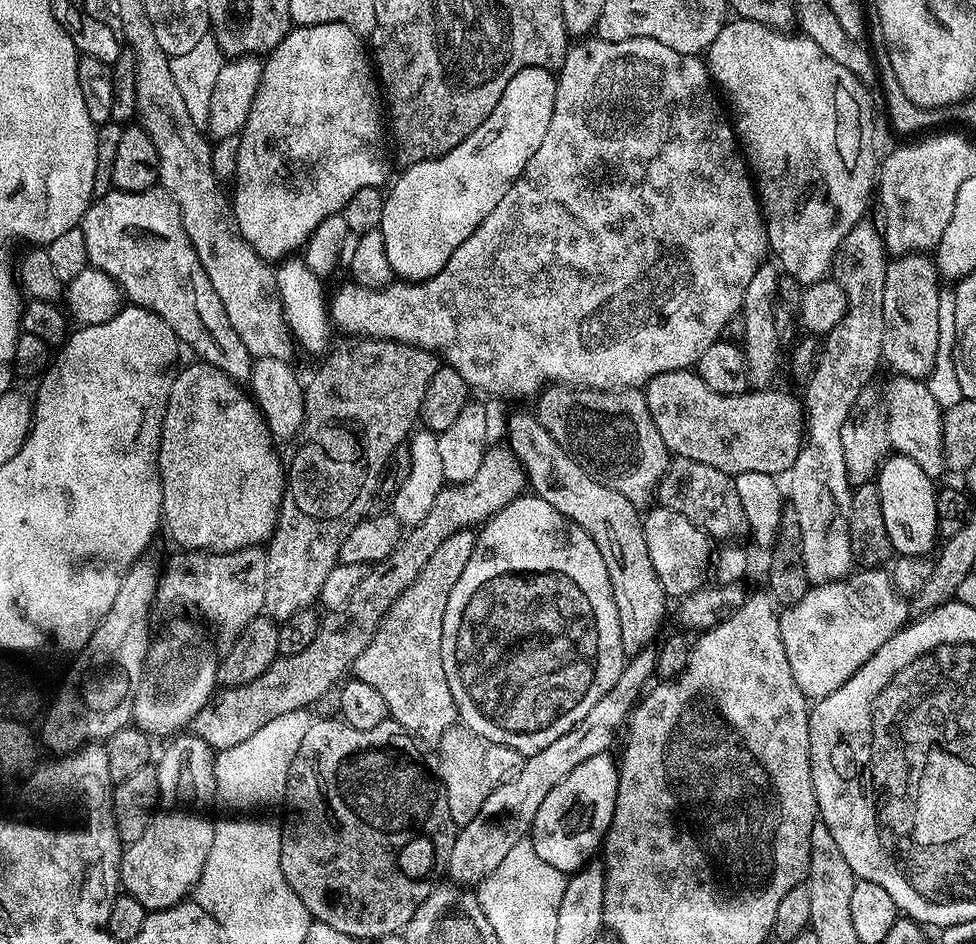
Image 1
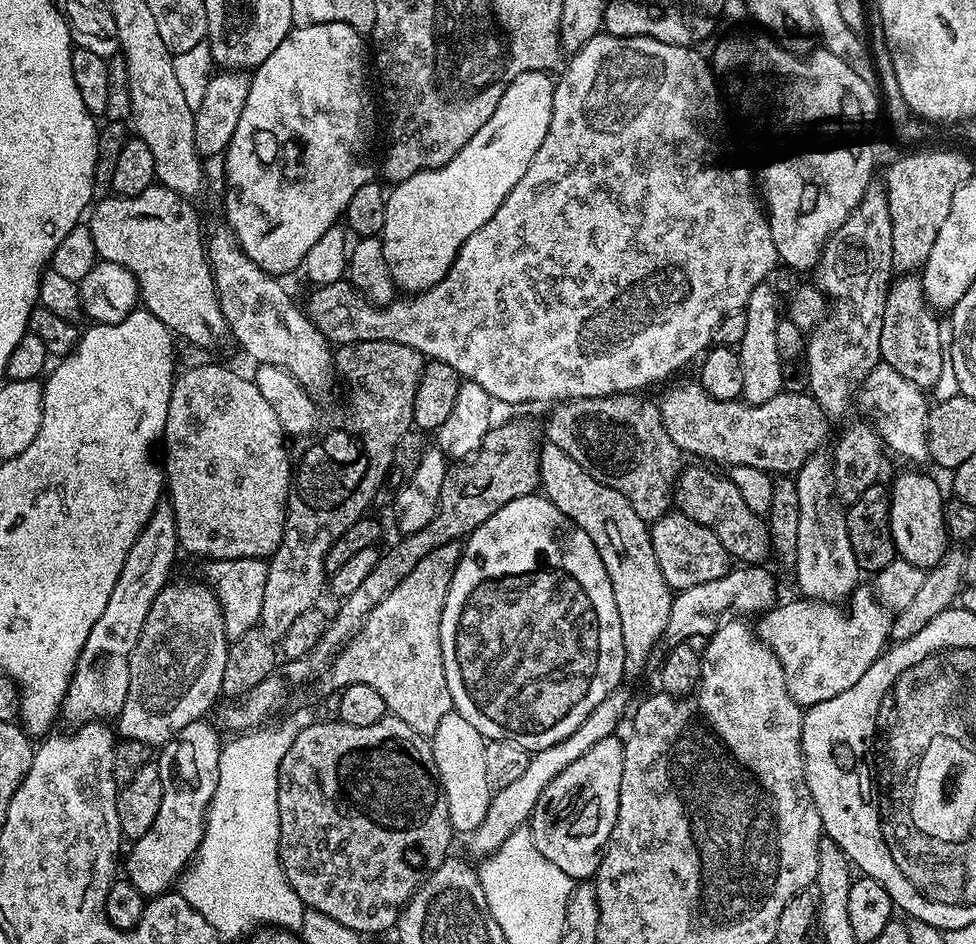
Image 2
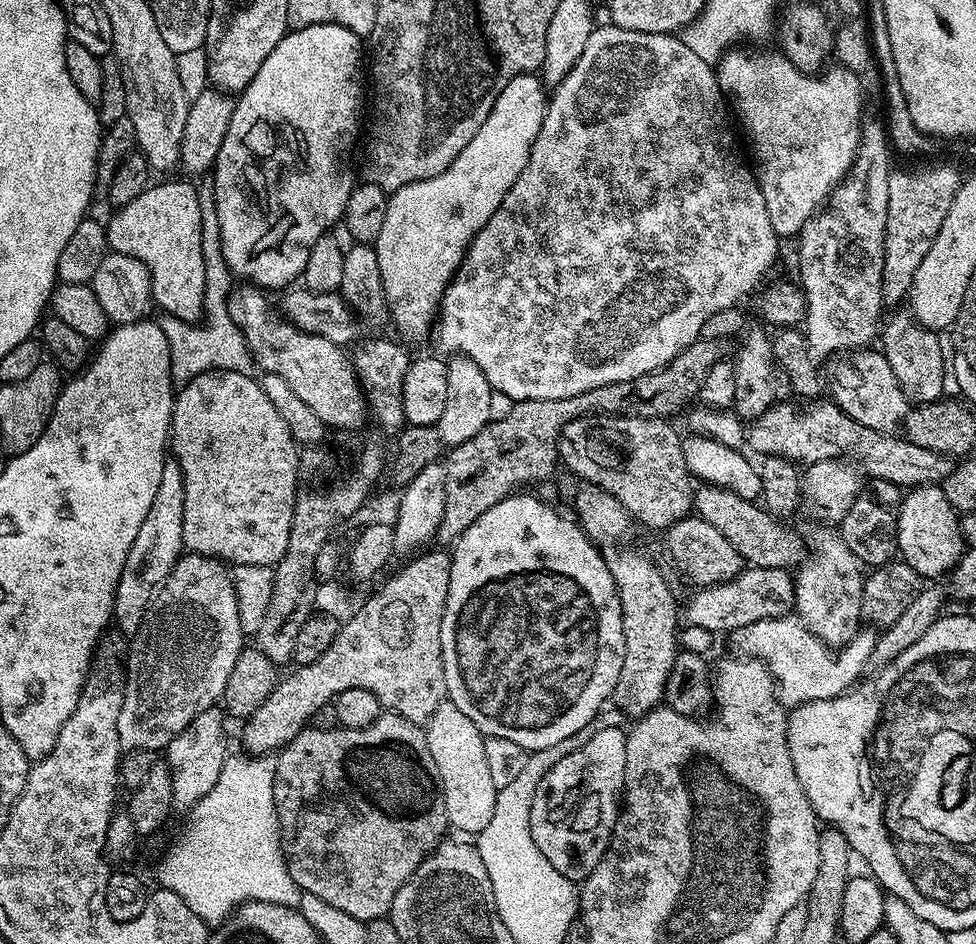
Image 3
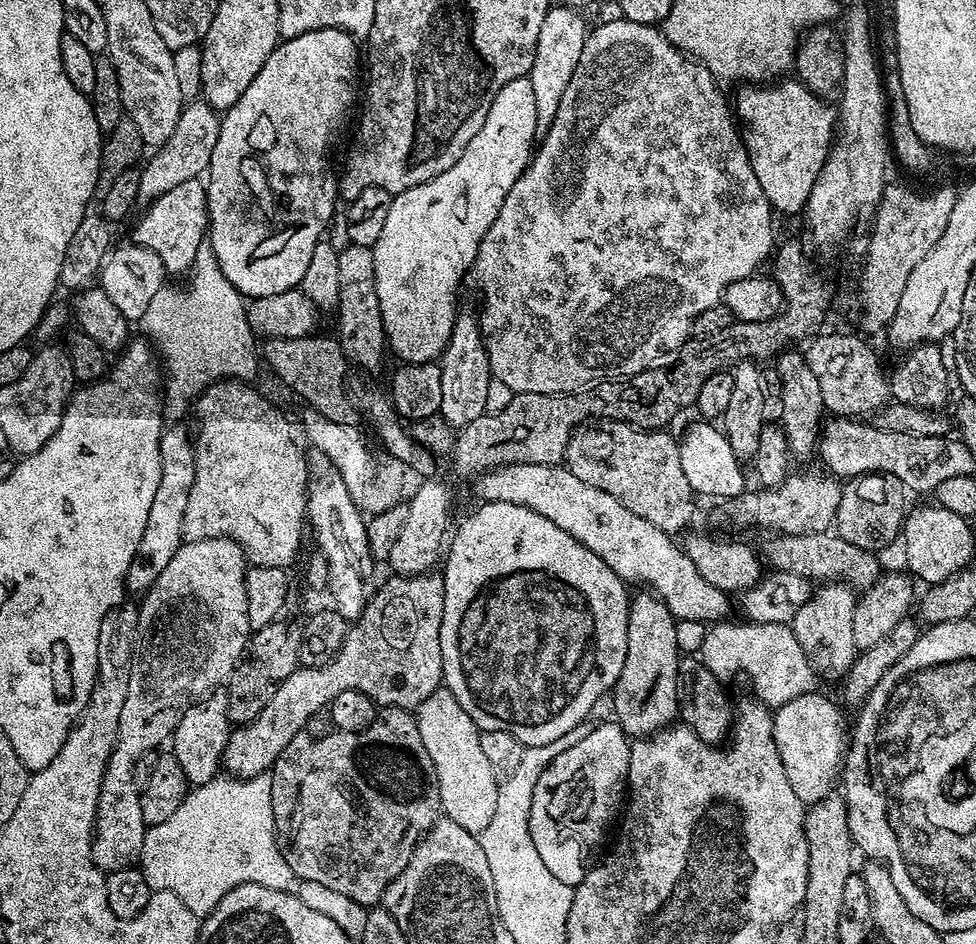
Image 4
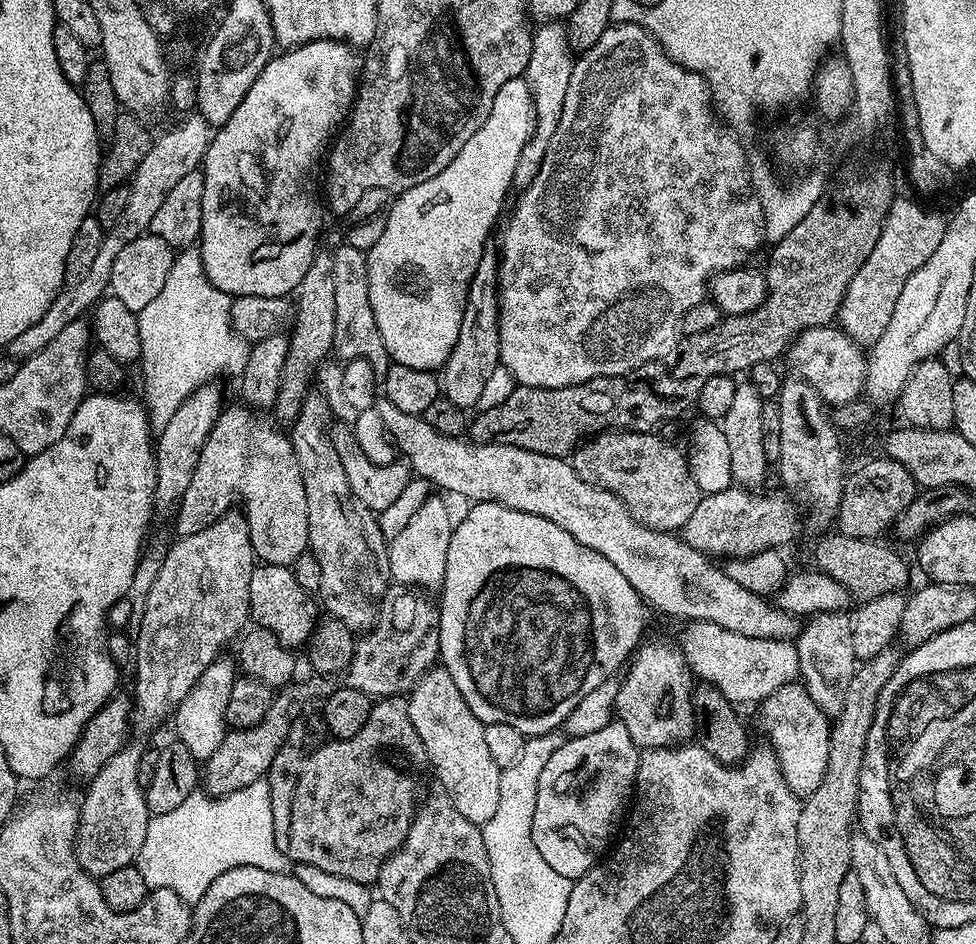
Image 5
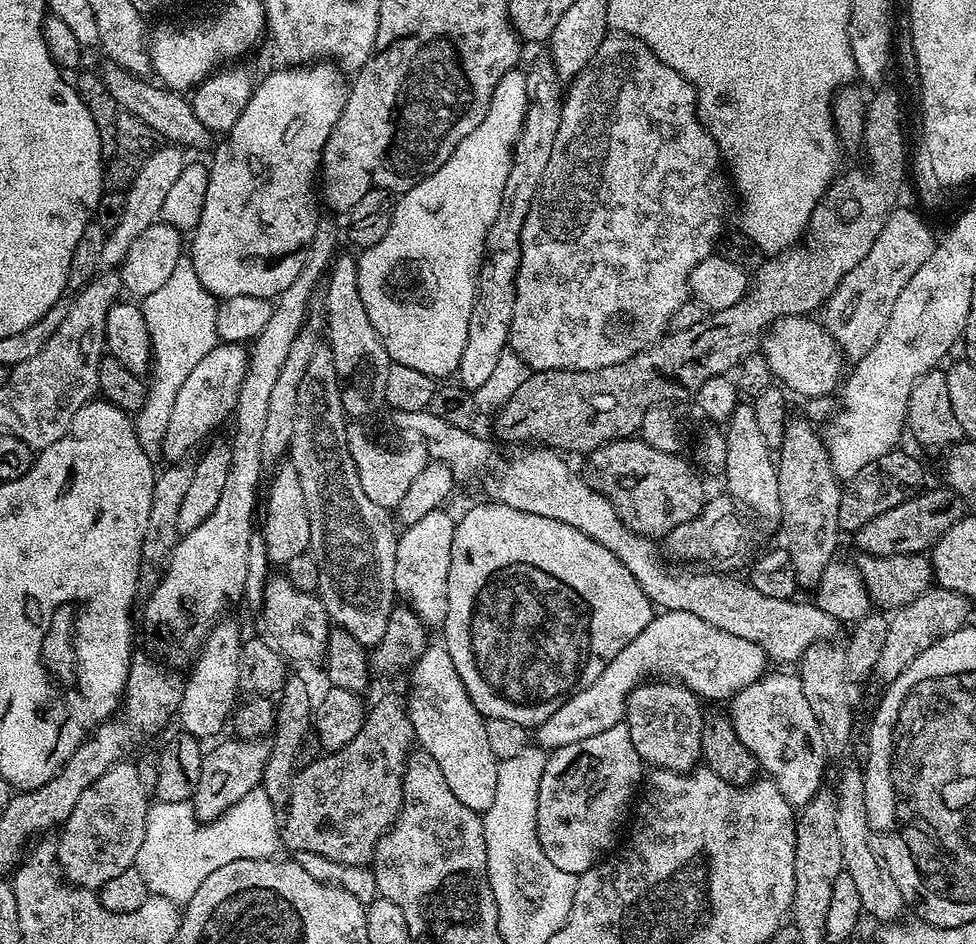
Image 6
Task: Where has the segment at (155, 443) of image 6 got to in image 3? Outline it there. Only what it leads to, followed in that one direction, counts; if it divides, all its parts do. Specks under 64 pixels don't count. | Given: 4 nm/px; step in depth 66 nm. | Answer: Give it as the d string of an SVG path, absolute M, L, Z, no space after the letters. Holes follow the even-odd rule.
M211 178L201 179L196 193L198 206L202 210L202 262L206 262L206 286L204 287L204 315L205 328L196 328L195 323L180 320L176 316L165 315L159 321L160 329L166 334L170 342L172 355L172 379L176 382L193 380L203 372L213 372L216 368L225 368L235 372L251 373L254 368L252 351L240 327L232 321L228 313L228 295L234 287L233 277L228 271L228 264L222 254L220 245L220 223L218 222L218 206L214 198L214 182Z

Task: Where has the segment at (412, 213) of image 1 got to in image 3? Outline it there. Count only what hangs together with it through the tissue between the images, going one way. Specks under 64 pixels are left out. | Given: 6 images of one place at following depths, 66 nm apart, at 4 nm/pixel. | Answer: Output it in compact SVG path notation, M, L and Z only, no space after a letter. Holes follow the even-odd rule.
M525 74L514 78L506 86L506 90L498 94L498 102L494 102L494 110L490 110L486 122L482 122L482 130L478 130L478 134L470 138L466 150L462 150L462 154L454 158L450 167L434 178L410 182L410 186L402 186L389 195L386 223L382 225L382 234L378 234L374 247L378 254L378 270L382 274L388 315L391 323L396 323L397 330L404 334L405 341L420 340L427 332L429 335L433 331L440 311L440 300L453 274L460 269L465 252L478 230L482 230L482 226L490 222L494 210L498 210L498 206L506 198L510 186L518 182L518 174L522 174L532 153L534 138L538 138L545 107L546 85L539 75Z

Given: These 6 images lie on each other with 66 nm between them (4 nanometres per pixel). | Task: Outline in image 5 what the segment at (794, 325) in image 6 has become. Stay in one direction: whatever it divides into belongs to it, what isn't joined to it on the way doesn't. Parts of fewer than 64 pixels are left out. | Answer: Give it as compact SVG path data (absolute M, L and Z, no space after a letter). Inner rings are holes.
M825 326L801 332L788 349L786 360L792 363L791 371L795 375L814 386L825 405L843 406L859 399L863 393L867 357L863 349L845 332L840 331L839 327Z

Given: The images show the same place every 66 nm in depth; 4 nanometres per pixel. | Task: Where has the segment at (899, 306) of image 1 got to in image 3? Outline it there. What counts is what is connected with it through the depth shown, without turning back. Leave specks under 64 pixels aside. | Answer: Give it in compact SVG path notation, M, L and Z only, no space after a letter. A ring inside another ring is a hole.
M907 311L900 312L897 316L892 316L883 321L882 324L882 340L884 336L884 345L882 351L889 362L890 368L894 370L894 375L898 378L902 390L905 392L909 401L919 404L934 403L936 400L944 396L942 390L942 382L944 375L942 374L942 362L946 359L946 348L940 345L940 340L935 331L931 328L923 328L921 324L916 323L916 317Z

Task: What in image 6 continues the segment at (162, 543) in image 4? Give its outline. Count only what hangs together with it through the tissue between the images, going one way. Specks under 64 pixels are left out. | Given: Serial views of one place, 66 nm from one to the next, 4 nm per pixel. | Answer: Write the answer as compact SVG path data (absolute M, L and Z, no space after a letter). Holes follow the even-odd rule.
M217 343L216 348L190 370L190 378L182 382L178 398L170 410L170 422L166 422L163 459L180 462L187 452L192 452L224 419L231 417L236 410L242 380L246 377L249 349L243 344Z

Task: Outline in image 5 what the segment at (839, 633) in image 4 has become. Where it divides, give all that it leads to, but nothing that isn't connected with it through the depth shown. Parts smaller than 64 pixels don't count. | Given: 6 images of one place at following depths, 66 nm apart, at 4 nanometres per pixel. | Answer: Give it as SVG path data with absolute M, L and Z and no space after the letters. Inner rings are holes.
M843 611L822 612L813 615L807 622L809 624L799 629L794 640L800 667L799 679L814 706L818 706L824 716L835 718L842 714L846 689L850 687L850 678L854 678L854 670L858 666L854 642L850 642L852 622Z

